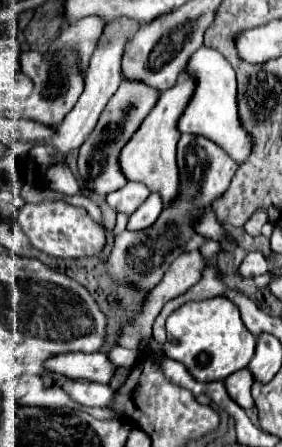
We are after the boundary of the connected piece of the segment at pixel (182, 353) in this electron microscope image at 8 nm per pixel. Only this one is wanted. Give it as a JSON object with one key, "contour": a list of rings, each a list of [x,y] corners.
{"contour":[[[226,297],[184,303],[166,319],[166,331],[166,343],[159,344],[150,336],[140,343],[139,349],[163,351],[170,359],[180,361],[196,381],[204,383],[222,381],[228,375],[248,367],[256,349],[256,337],[244,327],[238,307],[234,307],[234,303]]]}

